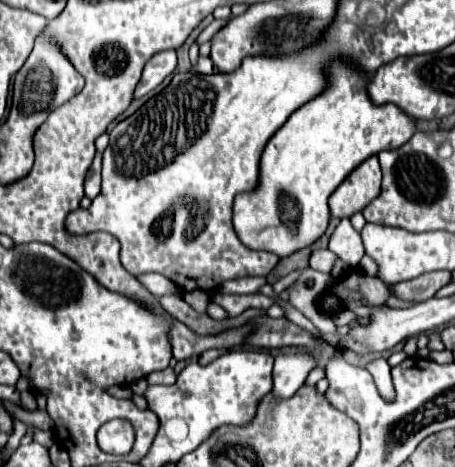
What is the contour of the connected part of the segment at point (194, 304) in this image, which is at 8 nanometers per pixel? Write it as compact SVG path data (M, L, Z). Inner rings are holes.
M195 290L193 292L186 292L183 295L184 300L197 312L201 314L207 313L207 306L209 304L209 296L208 293Z

